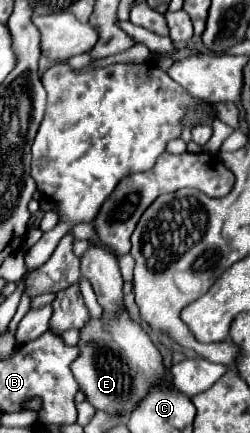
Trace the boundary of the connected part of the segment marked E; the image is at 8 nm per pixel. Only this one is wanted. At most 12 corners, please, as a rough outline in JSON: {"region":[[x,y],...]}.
{"region":[[127,312],[89,320],[71,364],[87,400],[129,414],[159,350]]}

